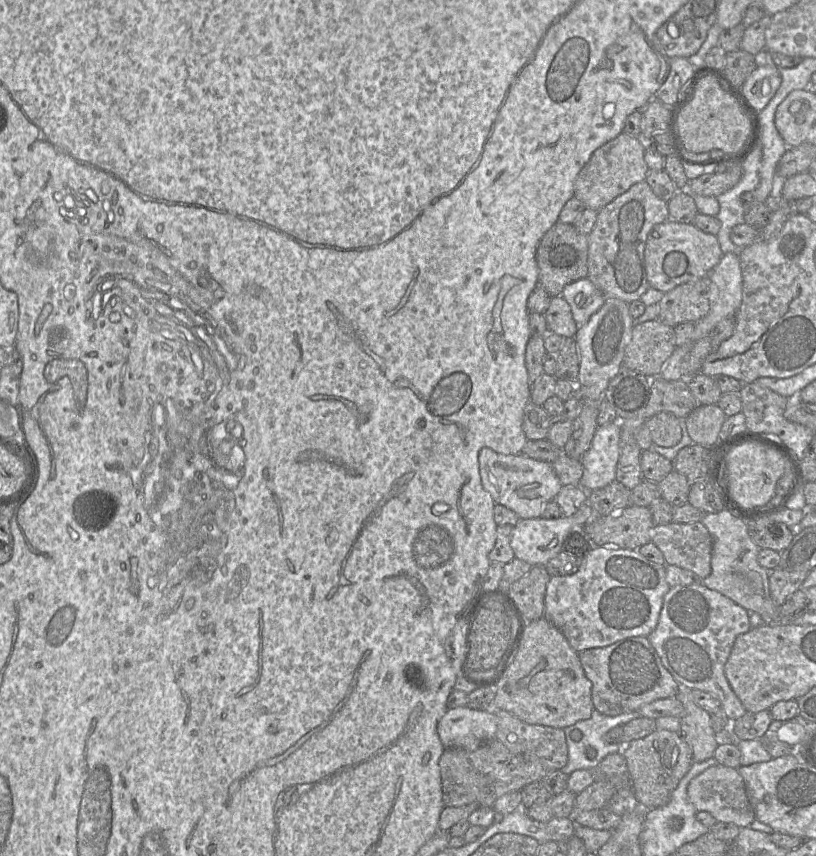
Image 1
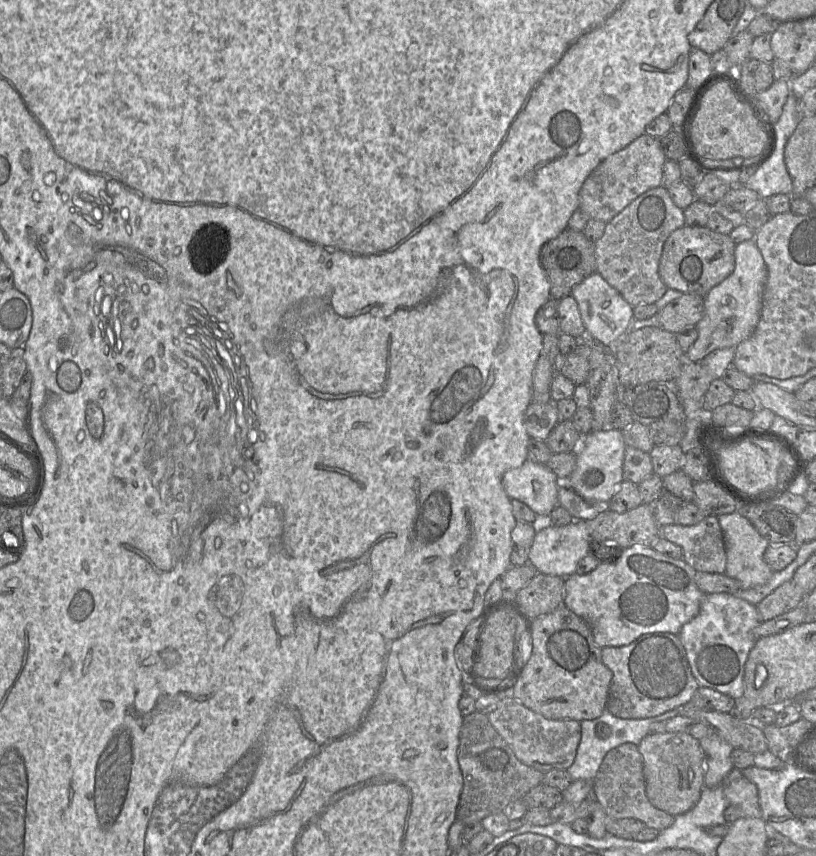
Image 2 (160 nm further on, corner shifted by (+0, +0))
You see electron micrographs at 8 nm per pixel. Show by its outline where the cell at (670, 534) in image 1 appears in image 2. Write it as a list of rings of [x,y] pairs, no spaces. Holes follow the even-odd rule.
[[[706,516],[692,526],[662,526],[661,537],[680,546],[682,559],[696,571],[725,573],[726,549],[717,516]]]

